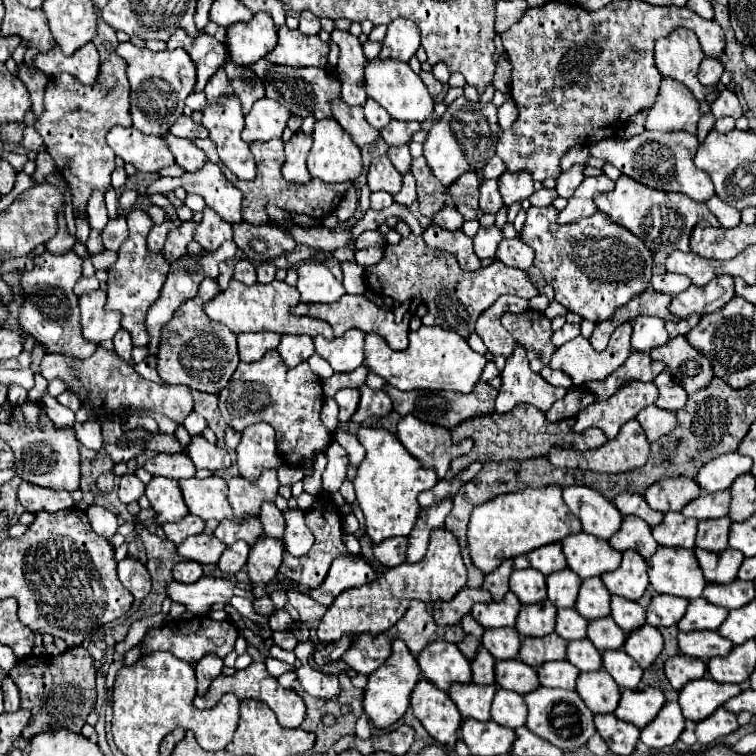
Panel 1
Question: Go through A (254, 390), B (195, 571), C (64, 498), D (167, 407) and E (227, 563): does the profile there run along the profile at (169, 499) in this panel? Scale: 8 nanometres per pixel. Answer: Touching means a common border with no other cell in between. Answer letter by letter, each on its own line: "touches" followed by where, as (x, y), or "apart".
A: apart
B: apart
C: apart
D: apart
E: apart

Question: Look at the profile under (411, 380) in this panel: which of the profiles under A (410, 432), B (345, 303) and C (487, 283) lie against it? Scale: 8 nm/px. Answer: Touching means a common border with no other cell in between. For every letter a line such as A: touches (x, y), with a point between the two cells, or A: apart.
A: apart
B: touches (387, 342)
C: touches (446, 329)

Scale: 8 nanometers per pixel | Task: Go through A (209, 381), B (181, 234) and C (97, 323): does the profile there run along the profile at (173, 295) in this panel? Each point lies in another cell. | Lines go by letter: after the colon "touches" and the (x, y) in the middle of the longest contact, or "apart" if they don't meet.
A: touches (175, 311)
B: touches (178, 258)
C: apart

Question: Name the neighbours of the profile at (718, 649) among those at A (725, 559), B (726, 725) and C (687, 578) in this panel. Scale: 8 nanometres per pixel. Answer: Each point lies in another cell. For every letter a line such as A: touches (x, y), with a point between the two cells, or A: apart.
A: apart
B: apart
C: apart

